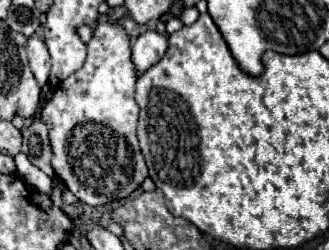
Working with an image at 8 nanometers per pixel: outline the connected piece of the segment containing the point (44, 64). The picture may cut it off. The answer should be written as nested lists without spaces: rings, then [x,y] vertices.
[[[31,36],[27,44],[27,56],[37,84],[45,86],[49,82],[49,68],[51,68],[51,56],[45,42],[37,36]]]

